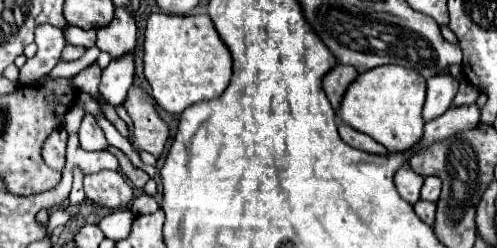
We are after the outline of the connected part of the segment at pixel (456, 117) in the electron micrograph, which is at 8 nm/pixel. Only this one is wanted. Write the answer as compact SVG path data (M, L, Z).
M478 104L468 106L450 106L442 116L424 126L424 138L420 144L432 144L436 140L446 140L456 132L476 128L480 124L480 108Z

